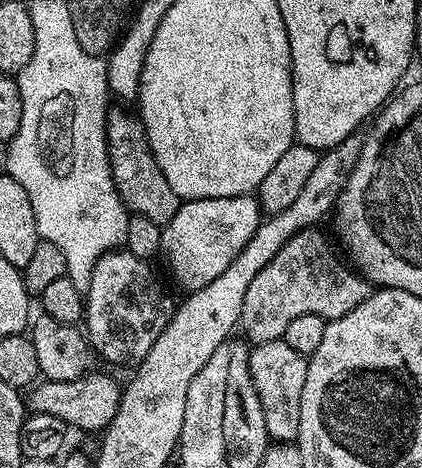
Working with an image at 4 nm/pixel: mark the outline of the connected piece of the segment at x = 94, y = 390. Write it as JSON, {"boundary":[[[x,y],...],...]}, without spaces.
{"boundary":[[[89,371],[73,381],[41,380],[31,386],[26,405],[32,413],[54,415],[54,419],[62,419],[73,430],[85,429],[86,432],[92,433],[95,429],[103,431],[108,428],[120,406],[121,392],[121,382],[116,382],[104,373]]]}

